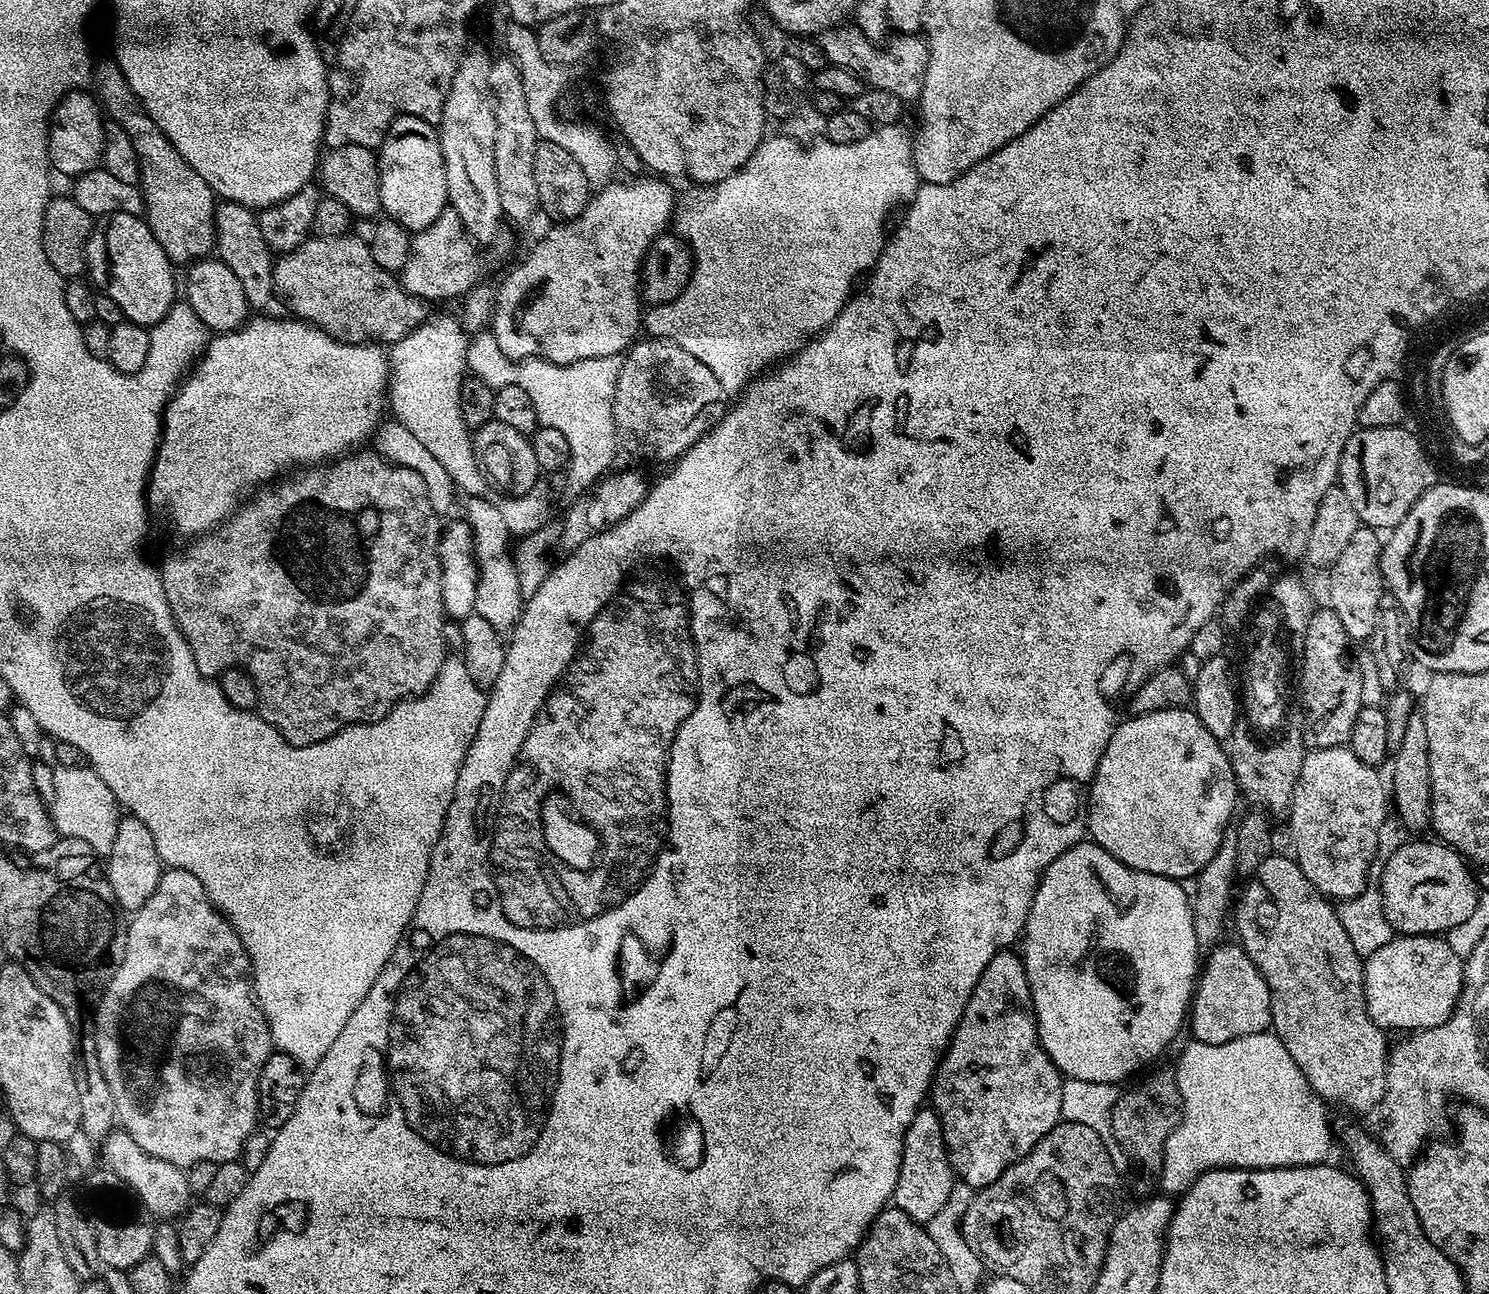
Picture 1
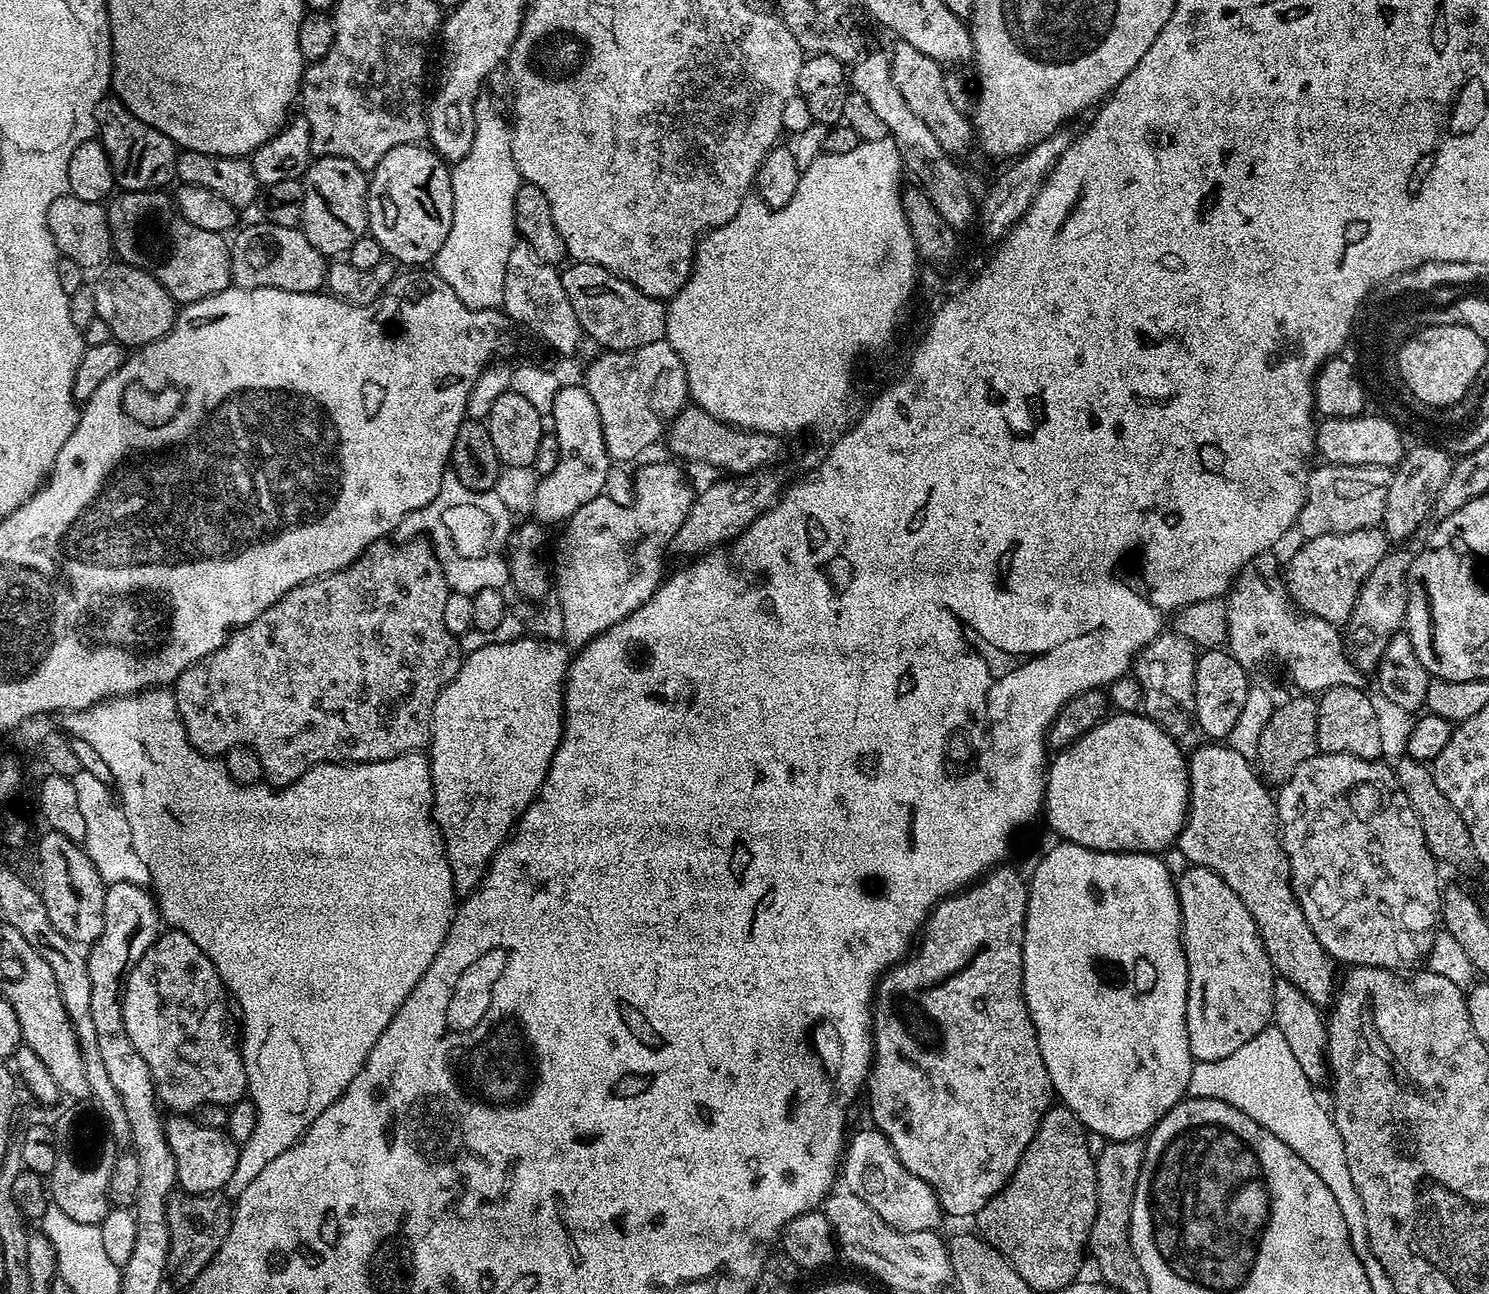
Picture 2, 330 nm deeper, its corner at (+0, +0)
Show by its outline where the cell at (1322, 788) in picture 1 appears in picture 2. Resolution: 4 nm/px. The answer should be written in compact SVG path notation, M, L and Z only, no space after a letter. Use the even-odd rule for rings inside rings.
M1320 752L1315 756L1309 756L1307 760L1300 763L1298 770L1294 770L1289 780L1279 785L1274 796L1276 822L1280 833L1280 845L1284 847L1284 857L1288 859L1292 893L1300 904L1310 930L1314 930L1314 938L1318 938L1318 942L1327 950L1328 955L1344 966L1408 970L1411 969L1408 968L1411 964L1418 963L1420 959L1421 963L1429 955L1432 942L1437 936L1442 903L1442 883L1440 884L1440 876L1436 873L1438 861L1432 857L1426 846L1422 826L1418 822L1418 814L1414 814L1406 794L1402 794L1396 781L1395 771L1389 765L1387 768L1386 765L1380 763L1379 759L1363 760L1354 758L1350 754L1338 754L1337 752Z

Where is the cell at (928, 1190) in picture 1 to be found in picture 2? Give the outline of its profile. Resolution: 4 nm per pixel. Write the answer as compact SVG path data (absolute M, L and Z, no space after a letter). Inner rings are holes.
M867 1126L851 1133L842 1153L842 1184L847 1191L858 1194L882 1222L894 1226L903 1232L939 1229L942 1209L934 1190L918 1174L910 1174L906 1166L894 1154L888 1139L875 1128Z

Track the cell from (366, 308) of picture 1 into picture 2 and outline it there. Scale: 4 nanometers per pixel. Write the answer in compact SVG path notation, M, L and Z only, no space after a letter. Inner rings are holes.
M267 222L242 228L235 233L236 241L230 244L231 283L235 287L246 290L273 288L304 293L319 293L325 287L326 257L310 246L300 228L283 228Z

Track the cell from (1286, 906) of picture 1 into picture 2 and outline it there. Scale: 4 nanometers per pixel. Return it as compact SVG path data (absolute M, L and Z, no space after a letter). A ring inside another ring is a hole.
M1204 742L1204 745L1193 756L1187 757L1186 763L1188 765L1188 815L1184 817L1184 829L1180 831L1178 837L1178 846L1182 850L1182 854L1188 859L1189 865L1197 868L1209 868L1214 874L1218 874L1218 878L1222 878L1222 882L1226 882L1226 886L1230 886L1230 890L1234 890L1234 894L1238 894L1238 898L1242 898L1242 906L1246 906L1246 910L1250 910L1250 918L1254 918L1254 926L1262 938L1268 961L1272 964L1275 975L1279 979L1291 982L1310 1002L1317 1004L1322 1010L1327 1009L1338 991L1338 972L1336 976L1338 964L1321 946L1318 938L1314 938L1314 930L1310 930L1300 909L1300 904L1292 893L1292 878L1288 870L1288 859L1284 857L1284 847L1280 845L1280 833L1276 822L1276 802L1269 785L1261 779L1248 758L1238 754L1224 742Z

